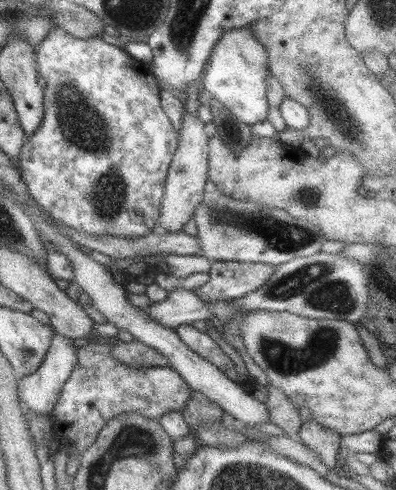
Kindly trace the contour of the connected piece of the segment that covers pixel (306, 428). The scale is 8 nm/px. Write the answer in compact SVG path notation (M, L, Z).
M313 419L302 422L296 437L309 447L309 449L318 453L327 469L333 472L337 463L337 451L341 447L341 434L326 428L317 420Z

